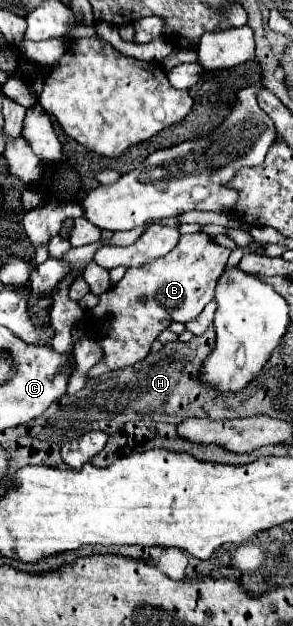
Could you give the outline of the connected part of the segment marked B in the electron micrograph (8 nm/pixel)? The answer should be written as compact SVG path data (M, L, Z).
M206 233L182 235L178 245L164 257L146 263L144 267L128 269L118 285L100 295L100 303L90 309L92 331L102 339L104 359L88 373L88 377L100 377L103 373L130 367L142 361L152 341L174 321L188 323L196 319L206 303L214 299L216 279L226 267L230 249L212 241Z

